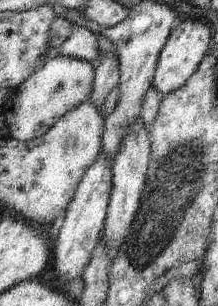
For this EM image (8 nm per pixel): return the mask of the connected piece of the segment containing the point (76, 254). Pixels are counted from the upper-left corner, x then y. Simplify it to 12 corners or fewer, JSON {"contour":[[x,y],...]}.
{"contour":[[112,159],[80,180],[52,243],[58,277],[80,279],[103,235]]}

